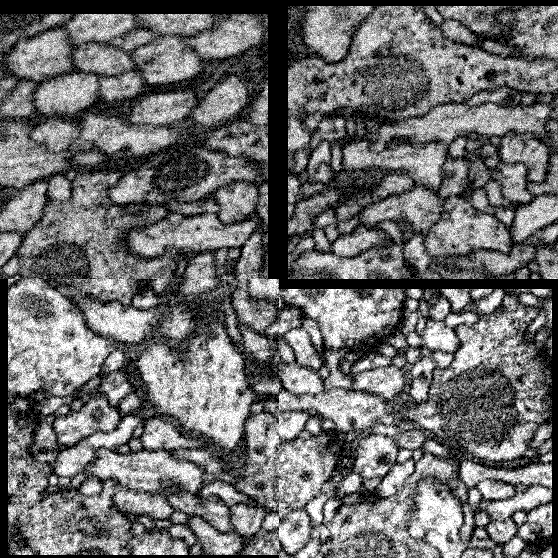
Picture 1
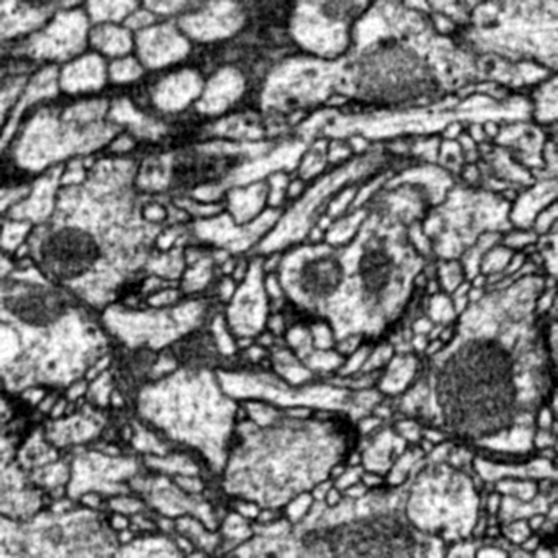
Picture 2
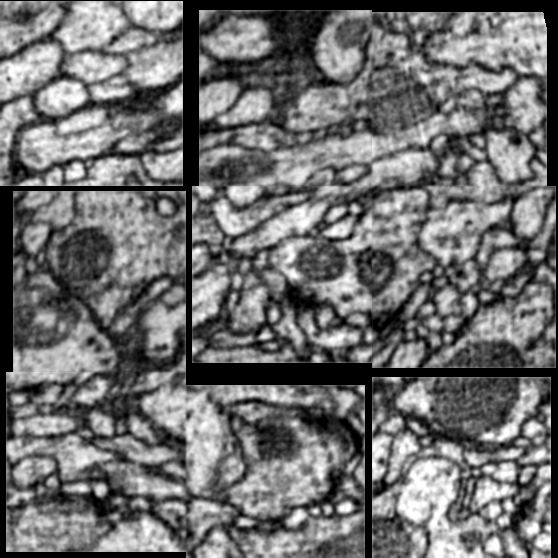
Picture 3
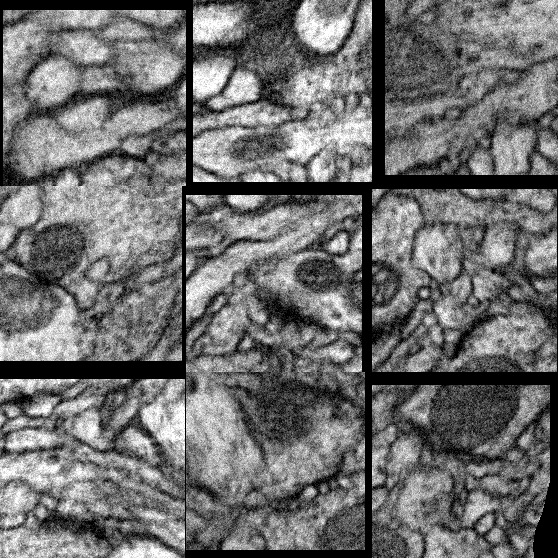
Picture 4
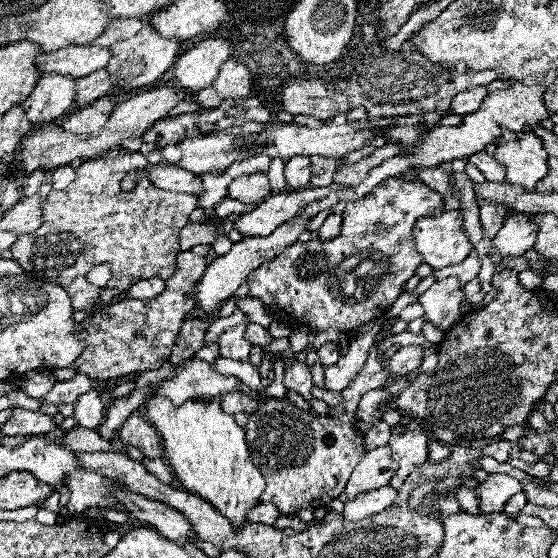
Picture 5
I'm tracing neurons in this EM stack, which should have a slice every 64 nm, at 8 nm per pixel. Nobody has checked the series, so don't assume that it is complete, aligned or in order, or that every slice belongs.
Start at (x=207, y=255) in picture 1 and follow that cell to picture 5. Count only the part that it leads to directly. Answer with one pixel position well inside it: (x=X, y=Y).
(x=132, y=335)

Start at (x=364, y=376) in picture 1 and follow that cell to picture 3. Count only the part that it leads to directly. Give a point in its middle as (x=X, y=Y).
(x=408, y=358)

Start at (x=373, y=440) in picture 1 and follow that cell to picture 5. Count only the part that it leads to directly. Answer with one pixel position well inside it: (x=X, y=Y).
(x=376, y=471)

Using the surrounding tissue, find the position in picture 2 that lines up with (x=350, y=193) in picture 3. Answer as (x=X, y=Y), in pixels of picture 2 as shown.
(x=352, y=186)

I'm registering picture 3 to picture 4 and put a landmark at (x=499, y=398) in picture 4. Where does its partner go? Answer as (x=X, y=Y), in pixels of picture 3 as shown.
(x=499, y=384)

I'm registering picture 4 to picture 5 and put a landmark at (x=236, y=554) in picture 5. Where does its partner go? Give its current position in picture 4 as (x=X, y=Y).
(x=238, y=542)

